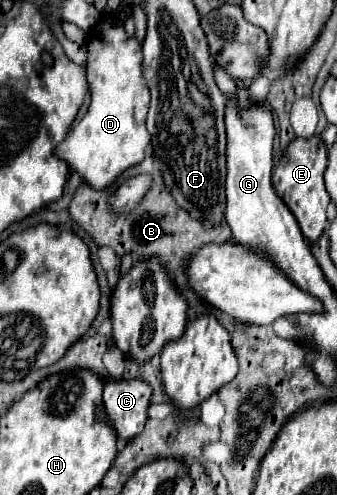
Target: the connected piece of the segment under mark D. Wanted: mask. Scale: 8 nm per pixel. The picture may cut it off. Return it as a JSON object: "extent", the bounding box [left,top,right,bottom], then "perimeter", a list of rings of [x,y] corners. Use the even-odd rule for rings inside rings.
{"extent":[57,17,149,189],"perimeter":[[[103,17],[85,39],[87,45],[87,79],[91,85],[91,105],[85,117],[71,127],[65,141],[57,145],[57,155],[65,159],[71,169],[75,169],[93,189],[105,189],[111,185],[125,169],[143,161],[145,147],[149,145],[149,133],[145,129],[145,117],[149,111],[149,89],[143,77],[143,57],[141,43],[137,37],[127,37],[123,29],[123,21],[117,17]]]}

